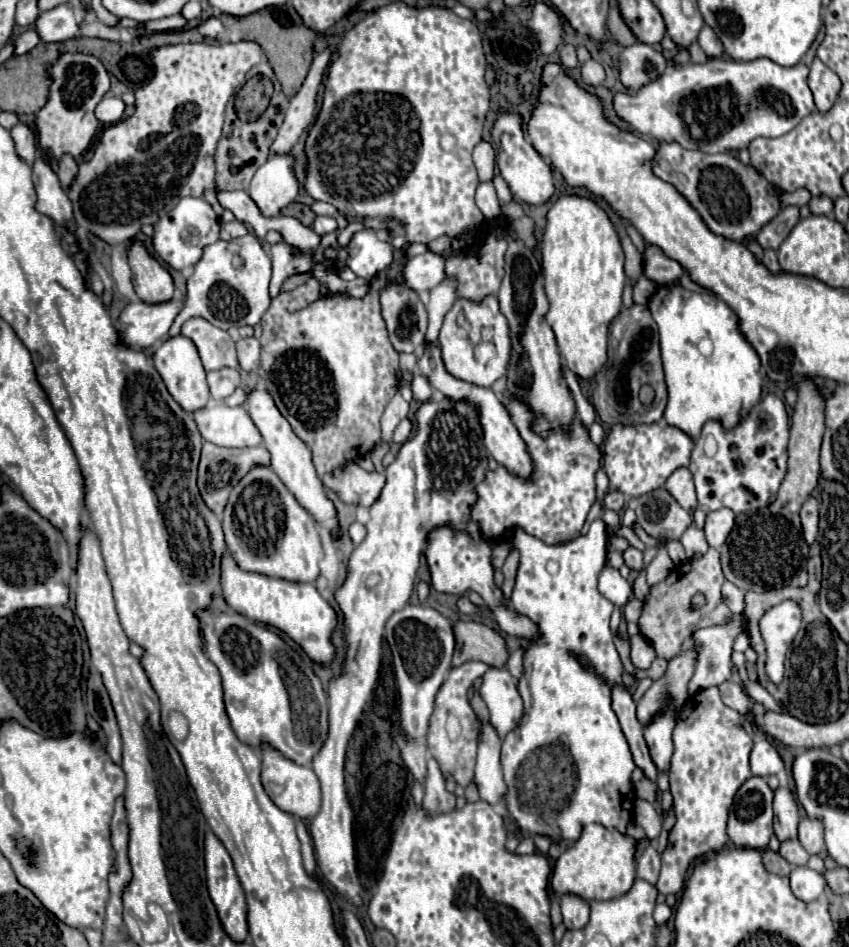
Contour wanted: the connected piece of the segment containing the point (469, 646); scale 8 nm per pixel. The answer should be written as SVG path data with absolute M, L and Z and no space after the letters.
M474 621L454 623L454 635L456 635L456 651L452 659L454 667L474 659L500 669L506 665L510 657L506 639L498 631L482 623Z

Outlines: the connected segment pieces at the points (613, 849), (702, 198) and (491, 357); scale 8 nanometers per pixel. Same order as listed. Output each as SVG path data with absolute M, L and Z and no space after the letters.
M598 823L584 827L574 847L566 849L552 867L552 875L550 875L552 893L556 897L572 893L584 901L592 901L592 899L606 901L628 893L628 889L632 887L632 881L636 879L634 847L636 847L636 839L630 835L622 835Z
M660 143L654 173L672 183L702 215L710 231L734 241L754 237L778 211L778 195L770 193L770 183L752 165L742 165L730 153L706 155L702 151L682 149L678 143Z
M488 295L482 303L456 299L454 307L444 317L438 345L446 371L456 379L478 387L490 387L496 379L504 377L510 359L510 335L508 323L498 309L498 299L494 295Z

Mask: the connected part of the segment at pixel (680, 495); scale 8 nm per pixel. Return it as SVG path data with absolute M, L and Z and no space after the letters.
M678 467L666 481L666 489L668 493L688 511L694 511L698 507L698 499L696 499L696 487L692 481L692 473L688 471L688 467Z

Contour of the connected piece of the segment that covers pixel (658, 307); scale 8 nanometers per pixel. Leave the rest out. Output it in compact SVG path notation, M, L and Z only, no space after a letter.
M680 285L658 287L648 301L650 313L660 327L668 405L664 421L692 435L696 441L706 421L720 419L724 429L736 427L758 403L762 393L760 359L738 329L738 317L710 293L686 291Z

